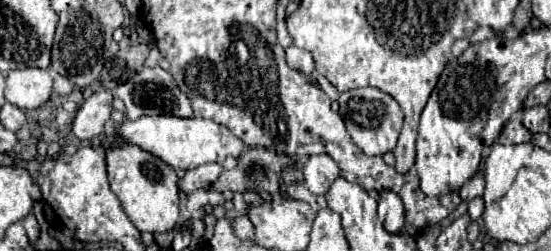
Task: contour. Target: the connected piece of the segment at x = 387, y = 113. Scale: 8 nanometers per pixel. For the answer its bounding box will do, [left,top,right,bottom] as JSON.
[339,86,403,156]

